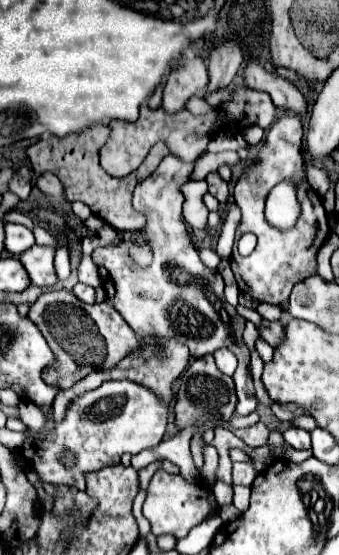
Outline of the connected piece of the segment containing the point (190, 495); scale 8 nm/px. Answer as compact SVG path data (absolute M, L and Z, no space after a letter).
M156 471L150 485L148 485L148 497L144 501L144 517L152 525L154 535L170 533L176 539L182 539L188 535L188 531L210 517L212 505L210 495L212 489L204 487L204 479L198 479L198 483L188 483L182 475L170 475L166 471Z

